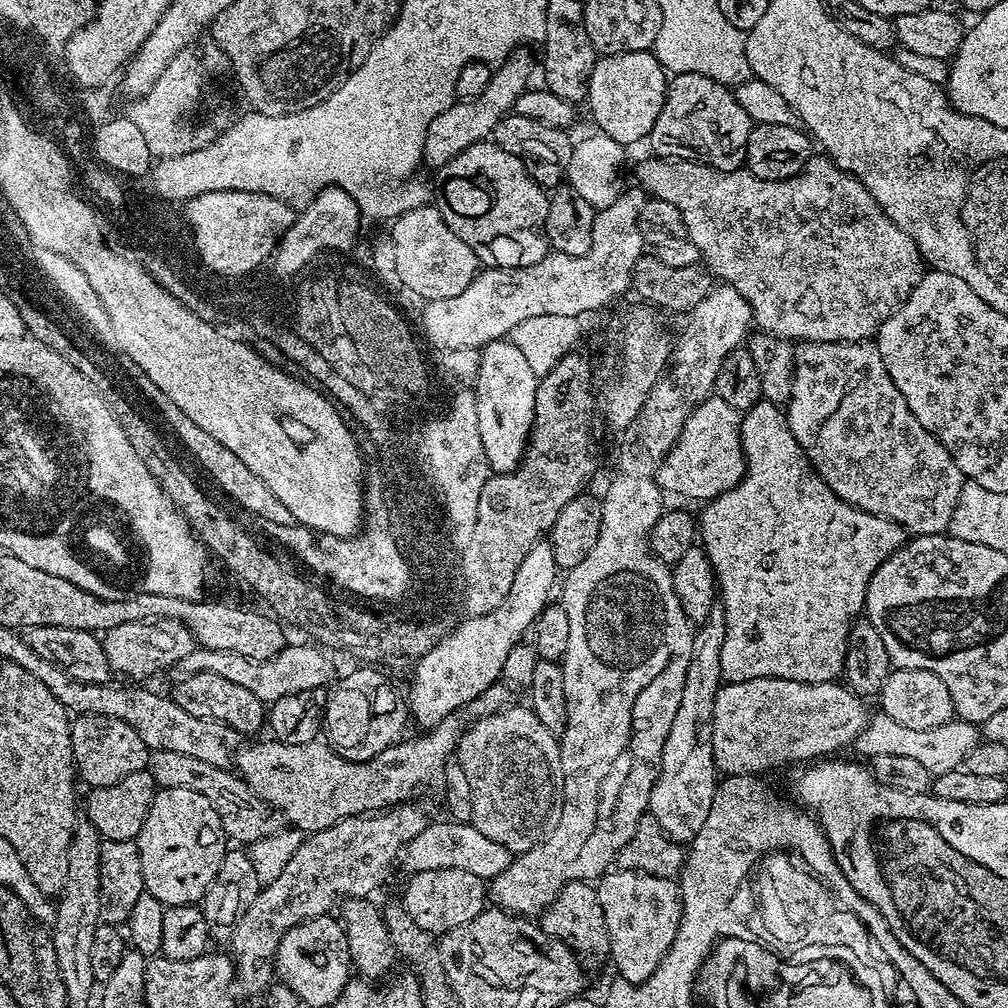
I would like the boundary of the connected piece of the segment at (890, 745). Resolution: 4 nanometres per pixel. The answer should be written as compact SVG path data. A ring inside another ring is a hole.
M876 714L856 735L854 748L857 748L865 758L880 754L898 754L903 757L911 757L917 762L922 762L922 765L926 766L926 770L931 774L935 774L961 767L964 759L970 754L970 750L974 750L977 742L977 725L970 723L969 720L954 718L942 726L934 726L930 730L909 730L907 726L894 722L894 718Z

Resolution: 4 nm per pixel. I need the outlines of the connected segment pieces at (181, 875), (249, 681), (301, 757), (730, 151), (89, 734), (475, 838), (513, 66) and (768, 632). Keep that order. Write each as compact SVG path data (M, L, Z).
M160 788L157 791L150 814L135 842L142 858L144 891L165 906L199 905L230 848L218 810L214 810L202 794L185 788Z
M311 644L285 645L278 655L266 660L250 660L244 655L230 650L210 650L209 648L194 648L190 654L180 660L179 671L183 675L194 673L219 674L230 682L236 682L265 704L271 704L286 694L305 692L306 690L327 687L333 679L334 668L331 660L324 654L321 647Z
M437 724L420 735L424 736L417 740L401 739L399 744L391 744L369 760L347 760L346 757L339 756L335 748L319 739L305 744L287 744L275 738L267 738L261 744L245 743L237 748L234 764L239 776L246 781L250 790L254 790L254 794L258 794L258 798L262 798L270 807L277 808L291 827L299 828L301 833L311 834L321 832L323 828L328 828L347 816L378 812L401 801L411 801L415 797L412 795L423 784L428 788L435 784L437 787L443 781L444 768L450 759L444 752L444 728Z
M675 73L668 81L662 110L646 138L651 151L661 158L698 160L723 172L745 167L746 142L754 127L751 118L738 106L736 93L706 74Z
M77 715L70 724L72 730L72 758L76 761L79 779L88 783L89 789L105 788L122 782L135 772L143 772L148 767L150 749L146 742L126 722L109 716Z
M450 818L446 822L429 821L422 832L405 845L402 853L402 861L410 872L425 872L430 869L460 869L467 870L470 874L483 880L491 880L504 870L508 869L514 859L514 854L508 847L502 846L500 842L486 837L480 830L467 821L454 821Z
M521 46L510 53L506 59L499 61L492 77L477 97L457 99L426 130L423 163L429 164L432 170L441 168L450 158L454 158L466 148L474 146L480 140L491 137L499 120L512 112L514 102L529 87L528 79L532 76L532 56L527 47Z
M761 398L753 408L740 417L740 445L744 451L744 476L732 488L727 488L720 496L713 497L703 505L698 512L698 540L708 555L708 561L712 567L715 587L718 596L724 599L724 641L720 650L720 675L725 681L749 680L750 678L782 678L794 682L806 682L807 684L827 684L835 681L844 670L844 650L846 637L852 621L858 614L864 612L864 595L868 589L870 578L874 570L887 556L900 547L906 539L904 527L895 524L893 520L887 520L884 516L872 514L861 508L850 506L826 482L814 471L812 463L806 458L802 446L794 438L794 434L788 425L785 409L778 404L771 404Z

